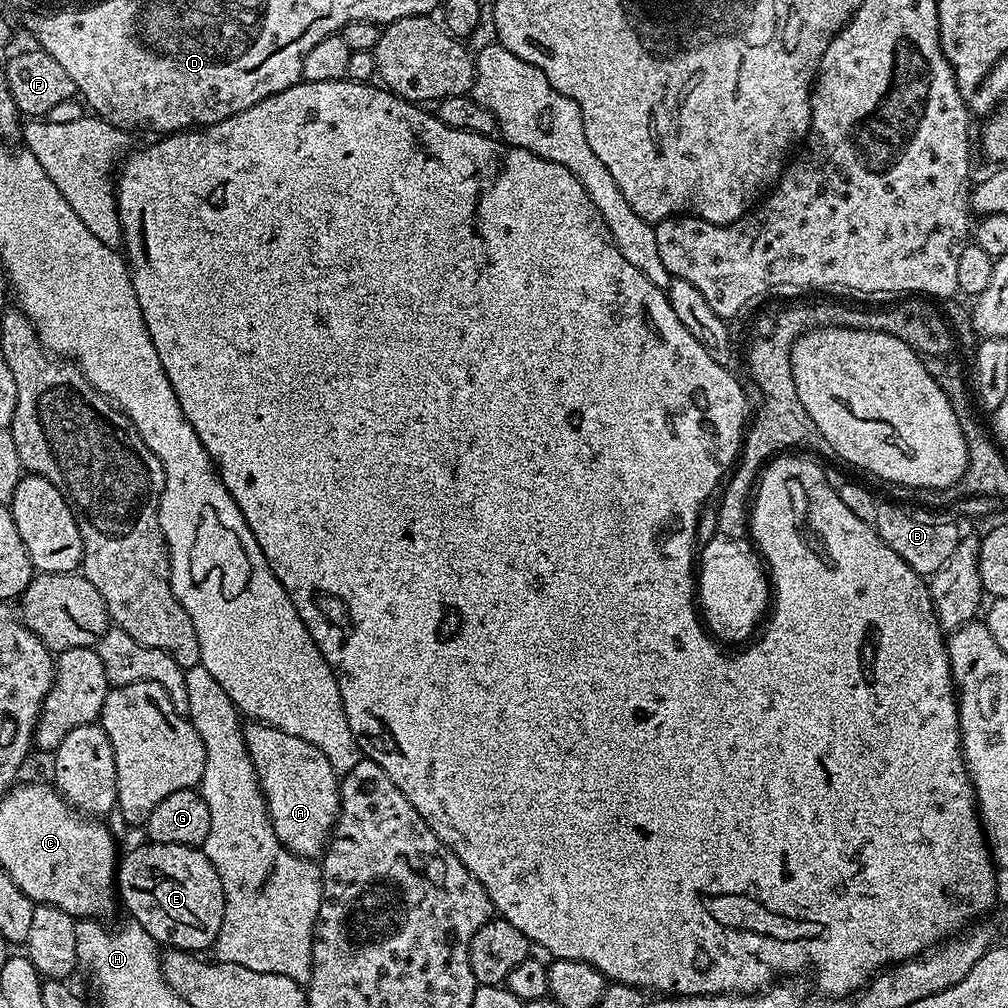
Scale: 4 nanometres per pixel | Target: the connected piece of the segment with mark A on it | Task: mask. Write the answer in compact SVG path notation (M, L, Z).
M249 723L244 729L244 744L248 747L248 756L256 767L260 791L268 804L268 816L278 838L296 856L319 857L336 827L337 818L340 817L340 780L334 766L326 762L326 754L322 754L318 746L310 746L310 742L302 742L302 738L294 738L294 734L286 734L269 724Z

